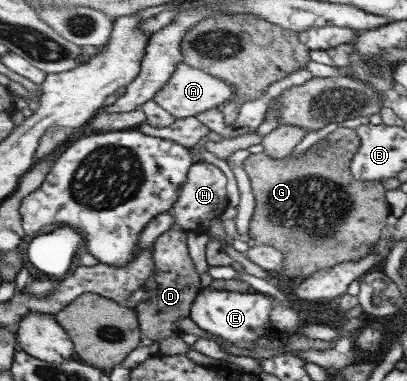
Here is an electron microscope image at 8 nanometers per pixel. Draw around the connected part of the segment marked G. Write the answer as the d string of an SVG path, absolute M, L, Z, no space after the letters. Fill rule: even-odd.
M337 127L334 131L331 131L331 133L328 133L326 137L324 137L324 141L326 141L324 143L324 148L321 148L320 151L313 152L313 146L311 146L298 158L293 156L272 158L263 152L259 152L256 154L250 153L248 157L242 161L243 171L245 171L249 178L250 188L254 197L254 208L248 222L248 235L250 242L254 244L268 245L273 249L278 249L283 256L282 265L284 266L282 267L282 272L289 278L306 278L321 268L333 267L333 265L343 262L356 262L358 259L361 259L361 256L367 255L367 253L371 251L372 247L379 239L379 234L391 221L390 209L384 198L385 189L382 182L379 180L373 180L371 182L358 180L355 179L350 172L350 161L360 144L355 129Z

